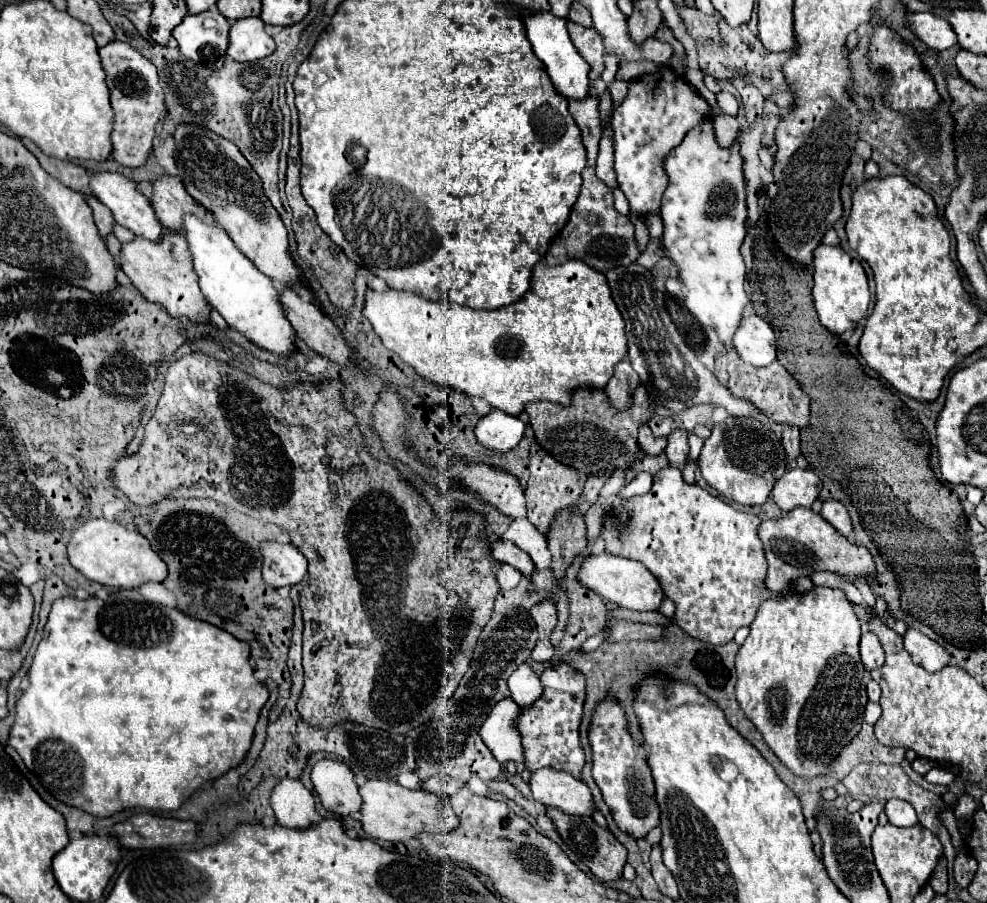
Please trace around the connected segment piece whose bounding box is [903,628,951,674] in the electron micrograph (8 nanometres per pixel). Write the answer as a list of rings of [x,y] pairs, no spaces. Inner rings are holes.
[[[909,628],[907,634],[905,634],[905,638],[903,638],[903,642],[905,642],[905,648],[911,654],[913,662],[919,664],[919,666],[923,666],[931,674],[939,672],[951,660],[951,654],[941,644],[937,644],[931,638],[927,638],[919,630]]]

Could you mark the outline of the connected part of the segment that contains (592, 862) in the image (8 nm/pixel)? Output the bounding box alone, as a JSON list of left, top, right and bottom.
[547,808,627,882]

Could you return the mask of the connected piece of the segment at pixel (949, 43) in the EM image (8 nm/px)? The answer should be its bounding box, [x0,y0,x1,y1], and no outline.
[907,12,957,50]

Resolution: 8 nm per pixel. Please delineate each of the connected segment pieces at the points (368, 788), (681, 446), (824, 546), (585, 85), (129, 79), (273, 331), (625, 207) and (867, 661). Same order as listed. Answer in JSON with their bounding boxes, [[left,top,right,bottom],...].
[[359,780,459,842],[665,430,689,468],[759,508,877,590],[521,10,589,98],[99,40,165,168],[183,214,295,356],[612,188,629,215],[859,630,885,672]]

